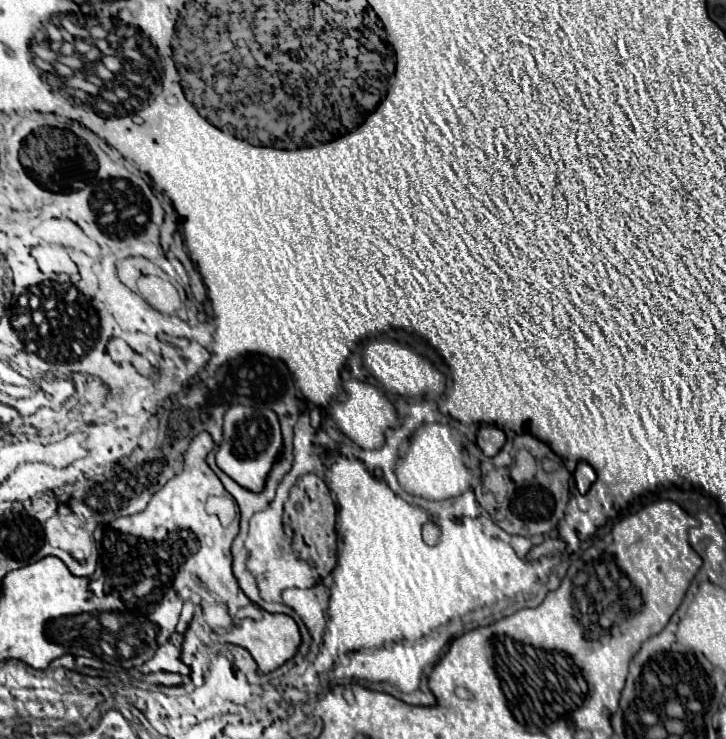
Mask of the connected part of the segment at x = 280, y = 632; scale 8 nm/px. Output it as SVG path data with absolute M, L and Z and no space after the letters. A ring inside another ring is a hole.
M264 611L262 621L252 621L252 619L244 619L244 621L236 621L234 631L226 633L222 637L222 643L236 643L244 649L250 651L250 655L254 657L254 661L258 663L258 669L262 673L270 673L278 667L282 667L298 649L300 645L300 631L298 625L292 617L288 615L270 615Z

